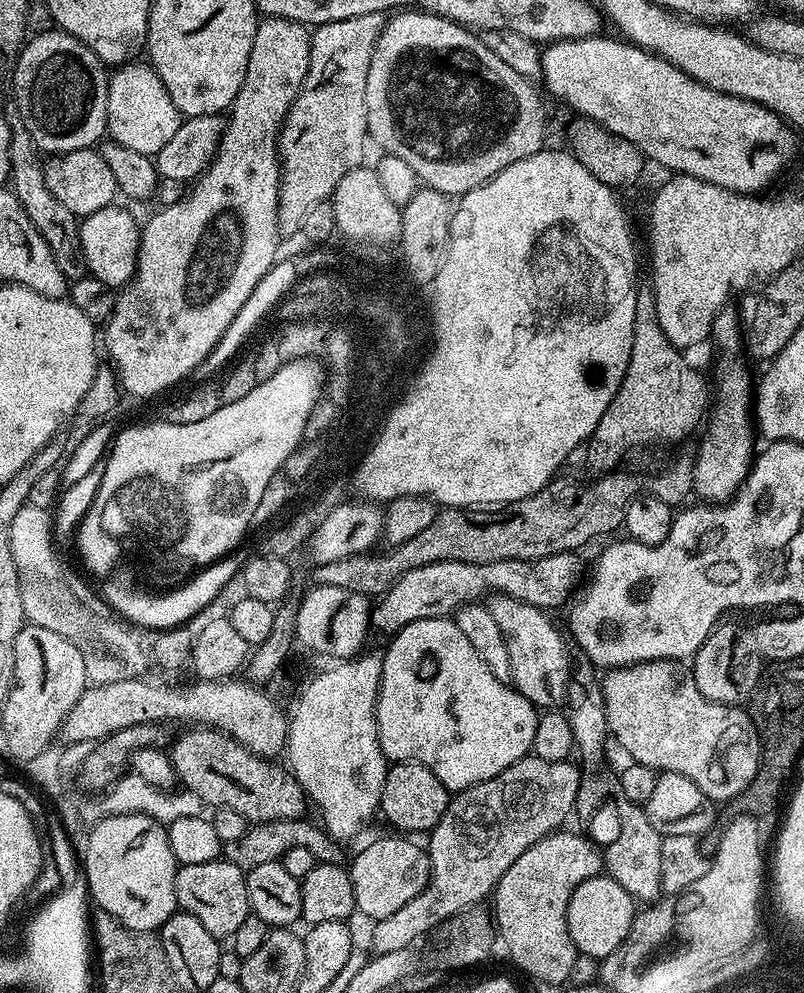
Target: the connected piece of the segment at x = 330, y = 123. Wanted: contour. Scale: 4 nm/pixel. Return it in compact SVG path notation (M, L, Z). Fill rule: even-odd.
M375 12L318 24L311 29L310 66L280 131L278 226L281 237L295 237L302 218L331 197L347 172L365 163L364 140L369 139L366 74L370 74L372 51L385 23L385 17Z

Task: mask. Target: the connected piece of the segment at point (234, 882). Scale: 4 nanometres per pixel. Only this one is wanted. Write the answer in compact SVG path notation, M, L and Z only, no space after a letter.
M223 858L197 864L182 864L176 869L176 902L190 913L210 934L218 938L231 938L234 930L246 922L250 914L248 891L244 881L246 873Z

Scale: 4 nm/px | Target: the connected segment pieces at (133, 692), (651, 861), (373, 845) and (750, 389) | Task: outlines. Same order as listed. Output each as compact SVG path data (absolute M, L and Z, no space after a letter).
M125 678L109 684L92 684L84 689L82 698L74 702L74 710L66 714L58 733L59 739L65 745L74 743L99 742L116 731L139 724L157 724L162 720L189 720L192 726L207 726L218 732L225 732L235 738L243 748L249 748L254 754L265 758L276 758L285 751L288 743L289 717L280 709L280 704L263 687L248 683L244 678L229 678L227 680L201 680L196 684L151 684L148 680L132 680Z
M624 797L622 801L614 802L616 811L620 811L620 829L616 837L603 849L604 868L607 875L632 895L637 902L655 902L661 899L662 889L660 883L659 850L662 835L650 824L645 809L641 805L630 802Z
M400 834L384 836L381 840L372 840L356 857L348 868L348 877L354 886L354 902L359 915L369 916L375 922L402 910L428 885L430 862L427 851L415 844L415 839Z
M725 306L720 309L712 323L710 340L716 343L720 351L720 357L716 360L715 400L703 425L704 437L700 440L700 449L694 452L692 491L704 502L727 502L735 497L746 474L752 469L754 459L754 380L752 384L751 374L744 369L740 313L735 307Z

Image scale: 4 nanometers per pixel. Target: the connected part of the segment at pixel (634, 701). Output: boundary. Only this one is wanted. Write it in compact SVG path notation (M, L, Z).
M647 660L614 668L603 673L602 687L611 739L620 743L631 763L650 766L657 773L685 775L713 802L731 802L750 786L757 770L756 736L749 732L748 720L742 714L744 708L735 704L731 708L721 708L718 702L706 698L702 690L698 690L691 671L681 661Z

